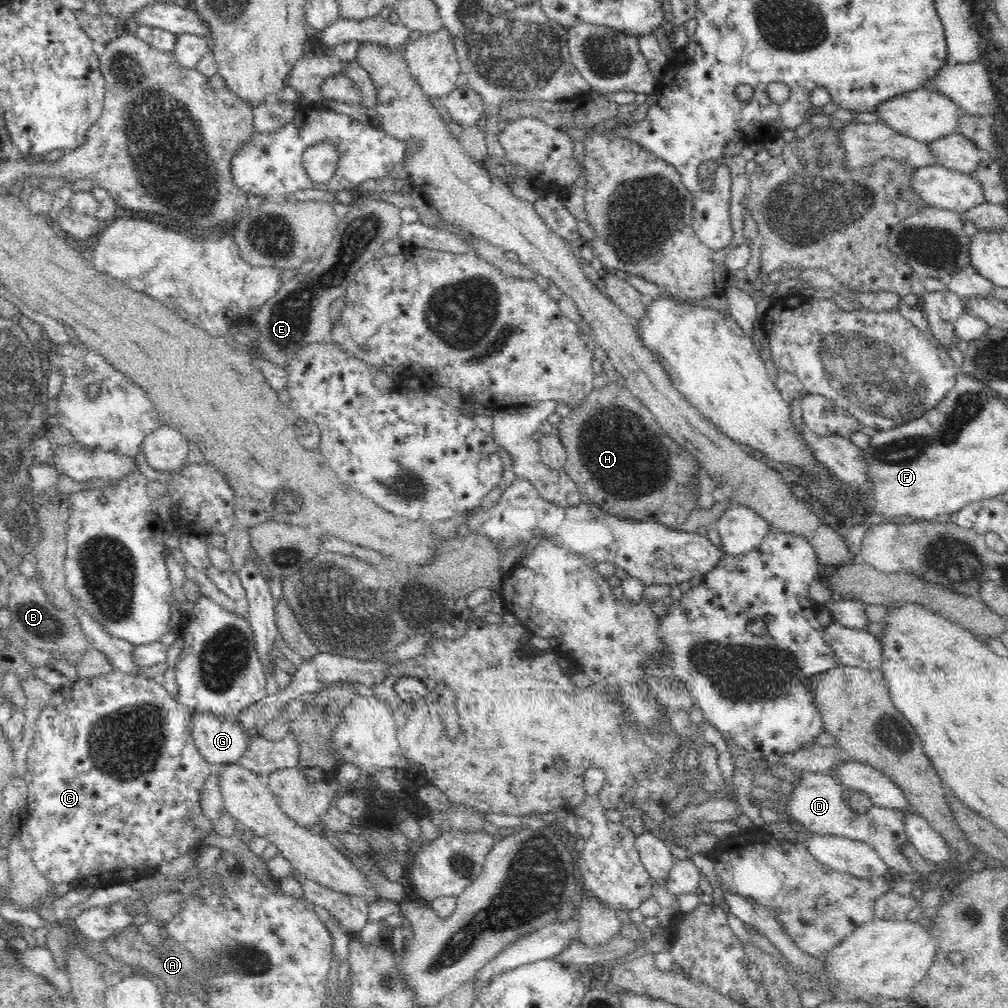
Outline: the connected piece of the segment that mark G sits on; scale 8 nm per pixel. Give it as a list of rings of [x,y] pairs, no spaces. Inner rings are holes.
[[[194,712],[191,734],[198,751],[212,766],[236,763],[246,754],[255,736],[247,736],[238,721],[223,720],[210,713]]]

